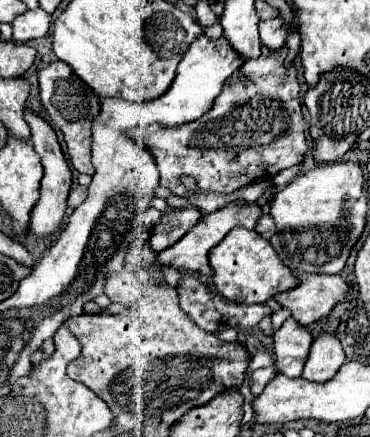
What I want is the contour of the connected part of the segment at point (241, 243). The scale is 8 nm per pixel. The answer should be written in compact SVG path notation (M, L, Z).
M233 228L213 250L211 250L211 266L213 266L213 282L219 294L231 302L241 304L263 304L273 298L277 292L287 292L299 286L293 272L281 262L271 242L261 238L255 230Z

